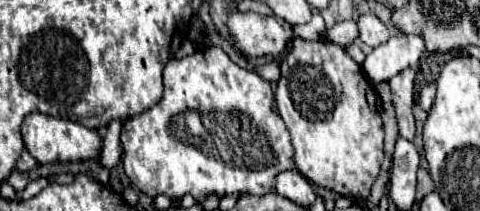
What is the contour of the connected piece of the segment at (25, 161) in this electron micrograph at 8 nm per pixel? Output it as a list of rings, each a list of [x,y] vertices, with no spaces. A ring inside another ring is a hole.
[[[23,150],[21,152],[21,158],[17,160],[17,170],[19,172],[29,172],[29,170],[33,170],[37,166],[39,166],[39,162],[29,154],[29,150]]]

